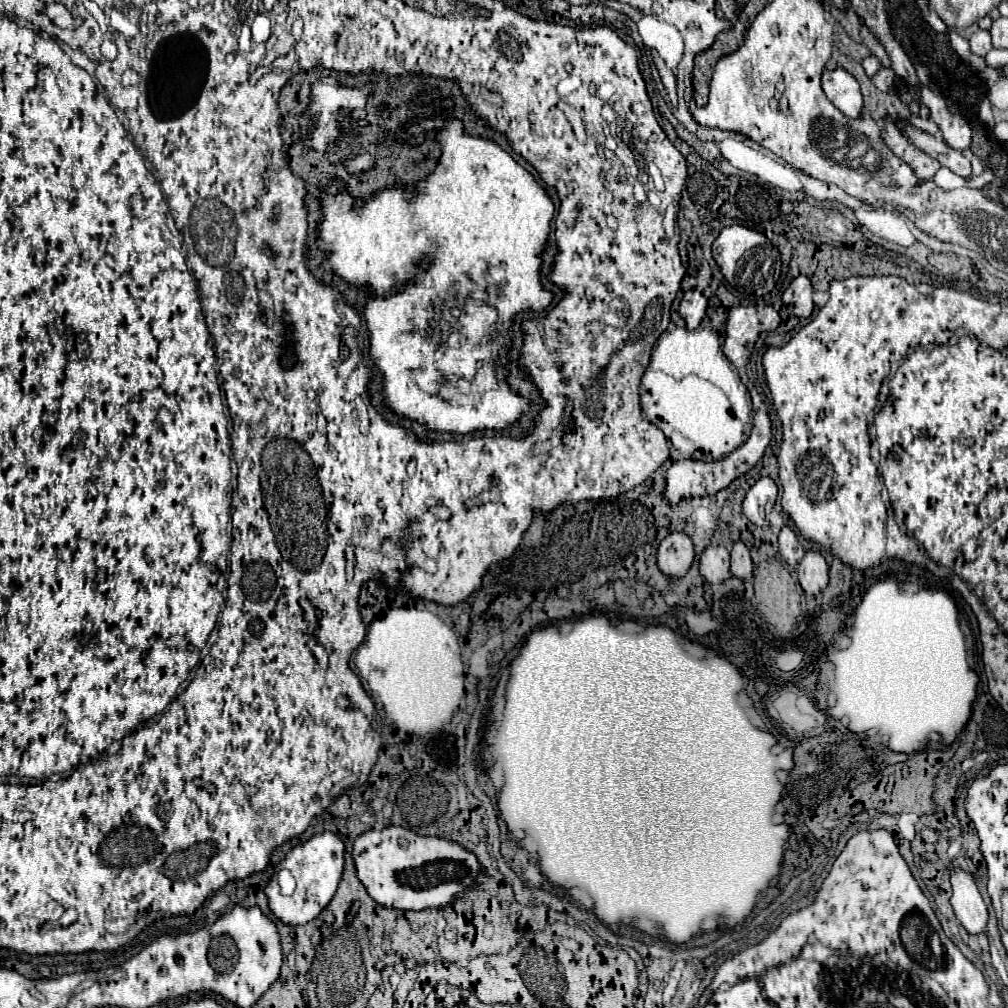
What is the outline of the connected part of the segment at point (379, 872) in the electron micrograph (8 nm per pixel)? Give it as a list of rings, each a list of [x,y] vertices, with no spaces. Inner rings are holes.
[[[389,825],[381,831],[367,831],[353,843],[353,859],[357,877],[365,885],[367,893],[381,905],[401,911],[443,909],[451,905],[457,895],[477,885],[485,867],[479,859],[459,845],[439,837],[423,837],[403,827]]]

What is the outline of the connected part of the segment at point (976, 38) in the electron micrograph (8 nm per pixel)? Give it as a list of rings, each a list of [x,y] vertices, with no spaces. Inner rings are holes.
[[[977,29],[977,31],[971,35],[969,43],[971,43],[971,51],[977,53],[977,55],[981,55],[981,57],[985,57],[985,55],[993,49],[993,45],[991,45],[991,35],[989,35],[989,31],[983,31],[983,29]]]

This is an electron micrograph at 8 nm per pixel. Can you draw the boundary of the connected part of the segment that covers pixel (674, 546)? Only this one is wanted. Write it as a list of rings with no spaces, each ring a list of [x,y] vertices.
[[[685,533],[667,535],[657,549],[657,567],[667,577],[683,577],[695,557],[691,539]]]

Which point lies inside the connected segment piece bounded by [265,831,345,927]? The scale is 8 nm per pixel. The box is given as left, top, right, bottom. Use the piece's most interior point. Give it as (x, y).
(317, 865)

